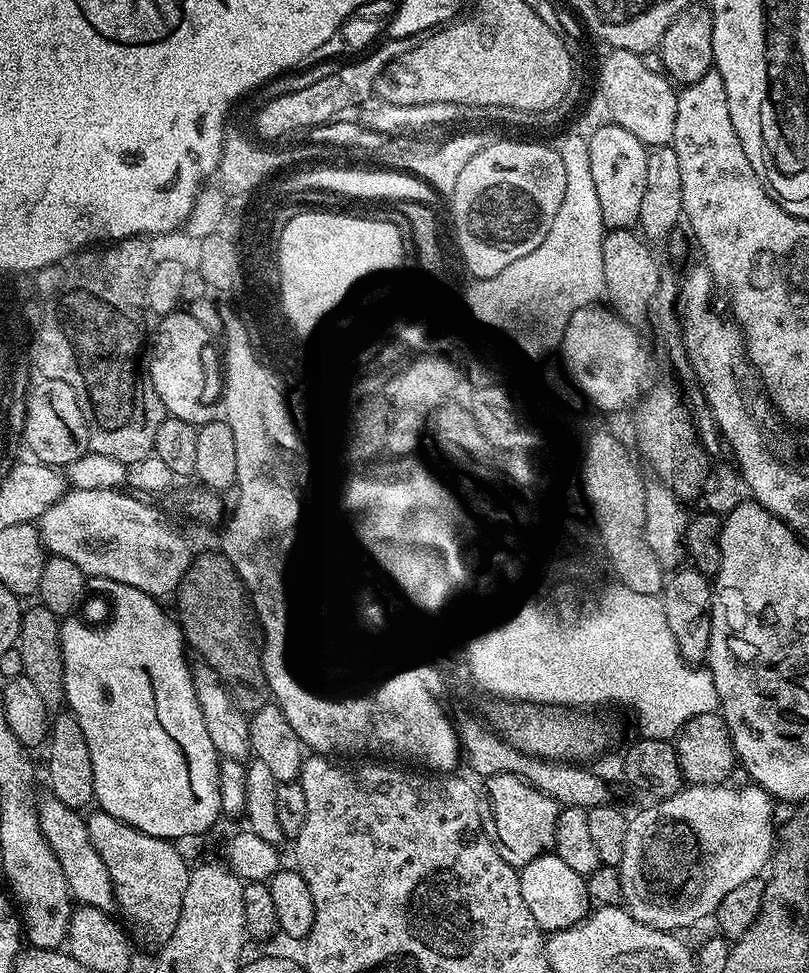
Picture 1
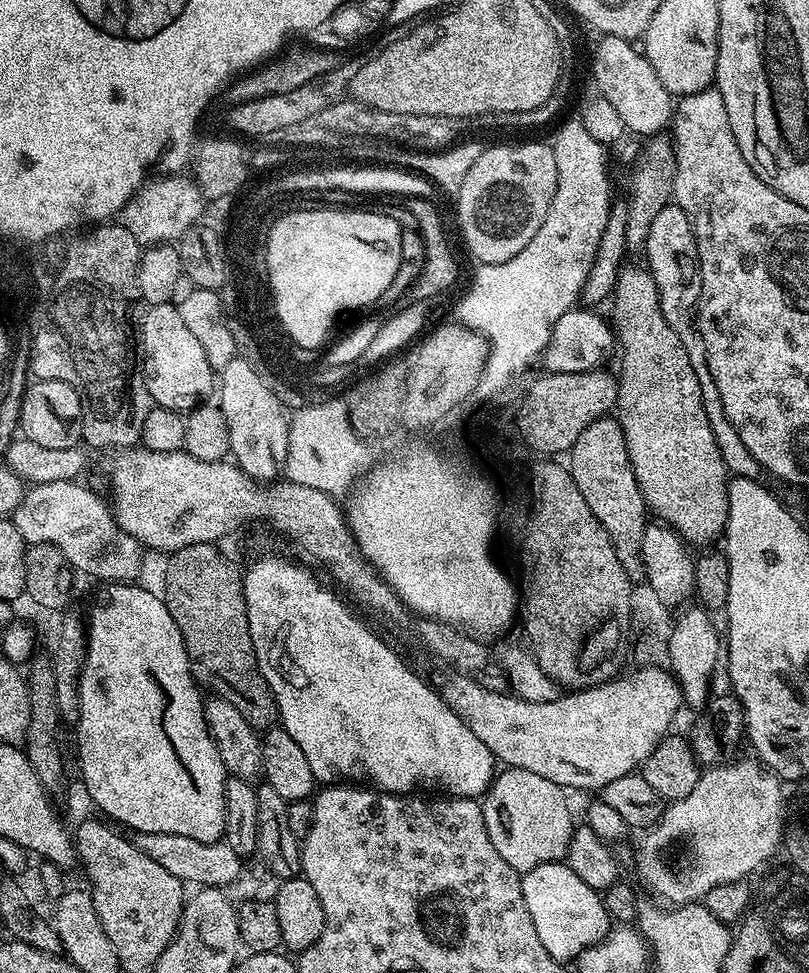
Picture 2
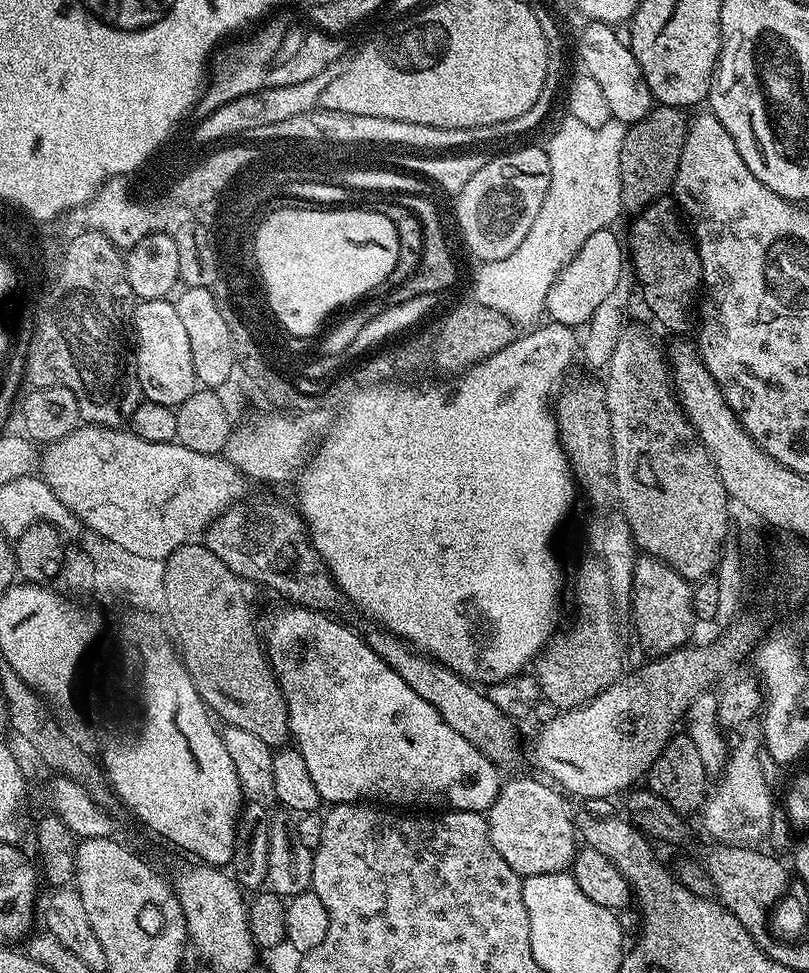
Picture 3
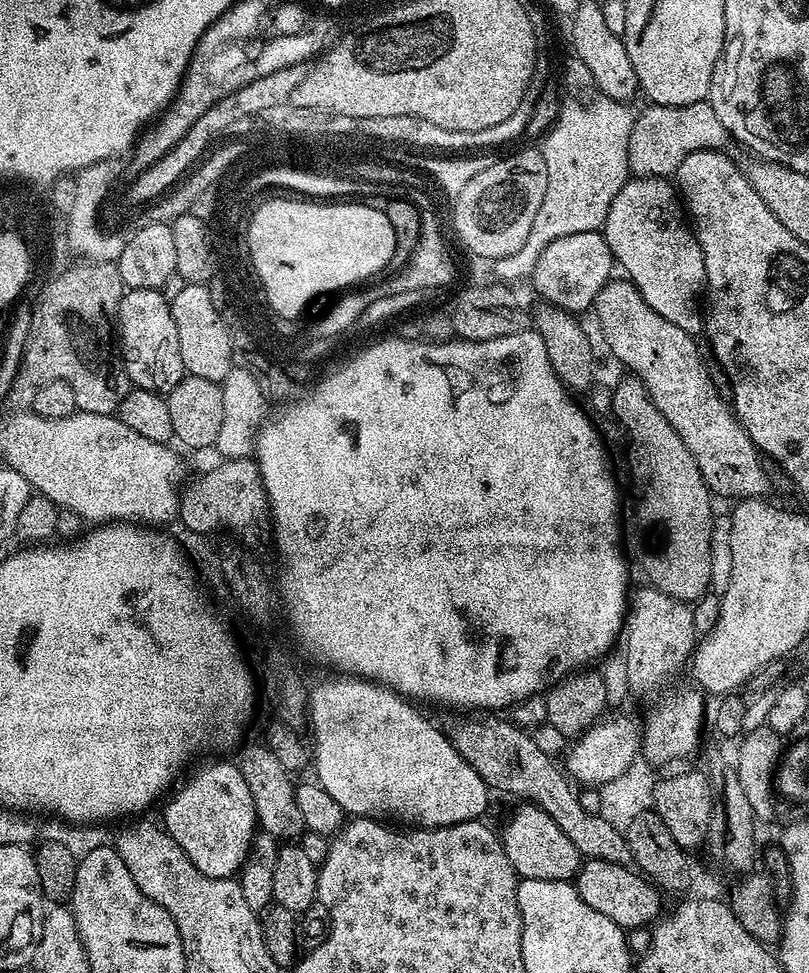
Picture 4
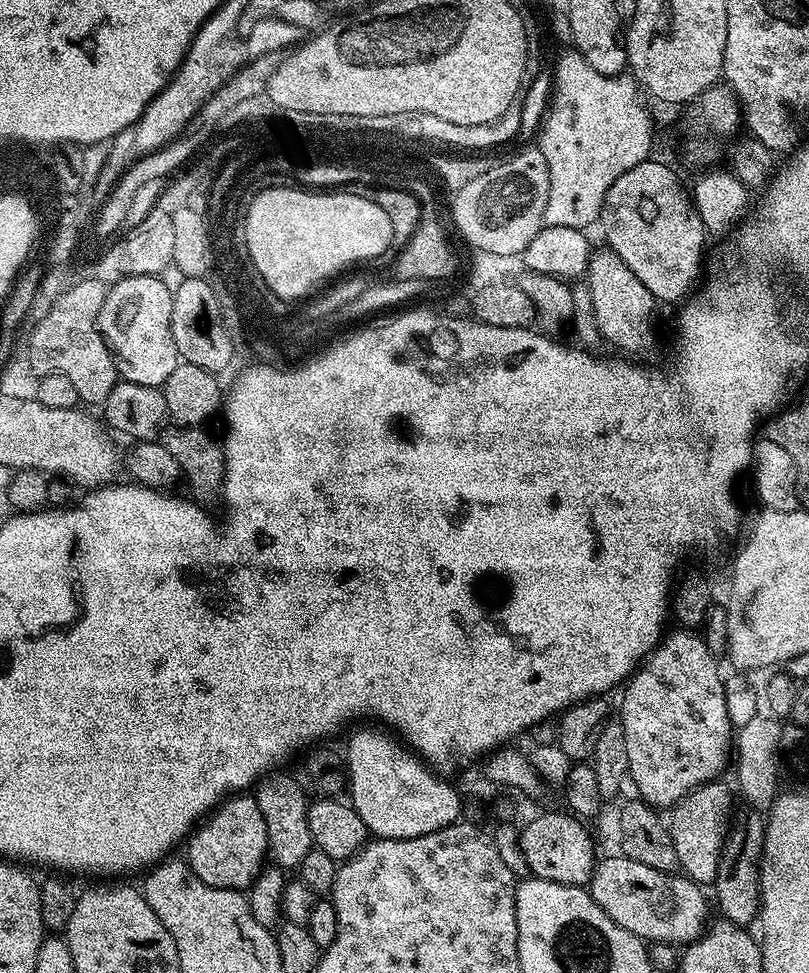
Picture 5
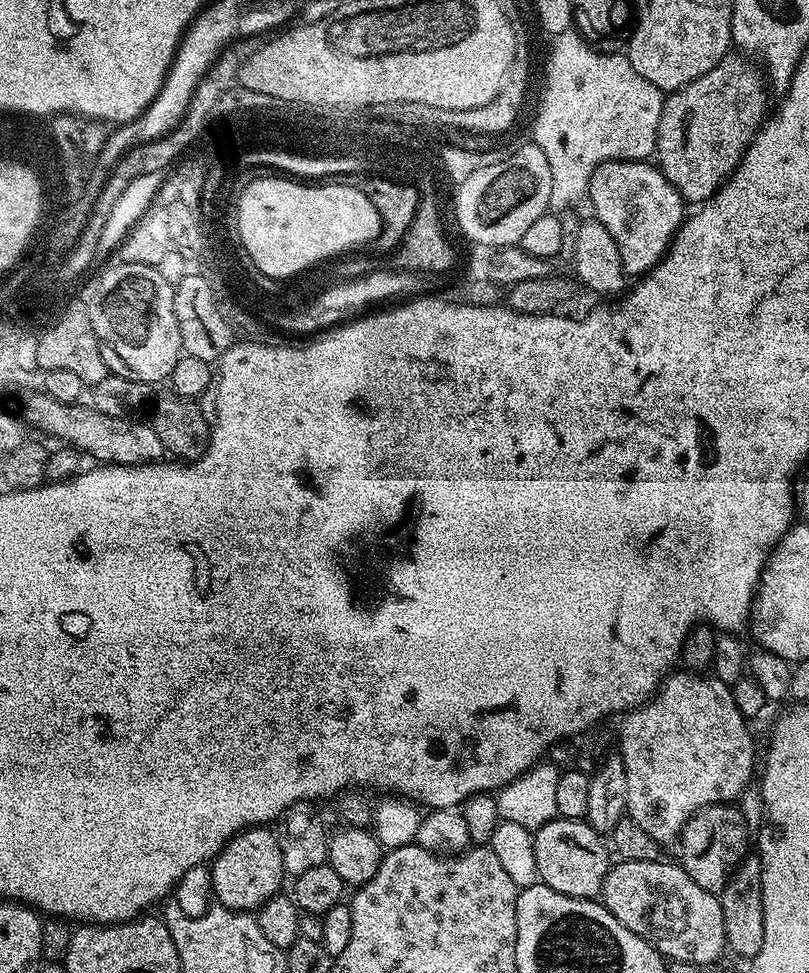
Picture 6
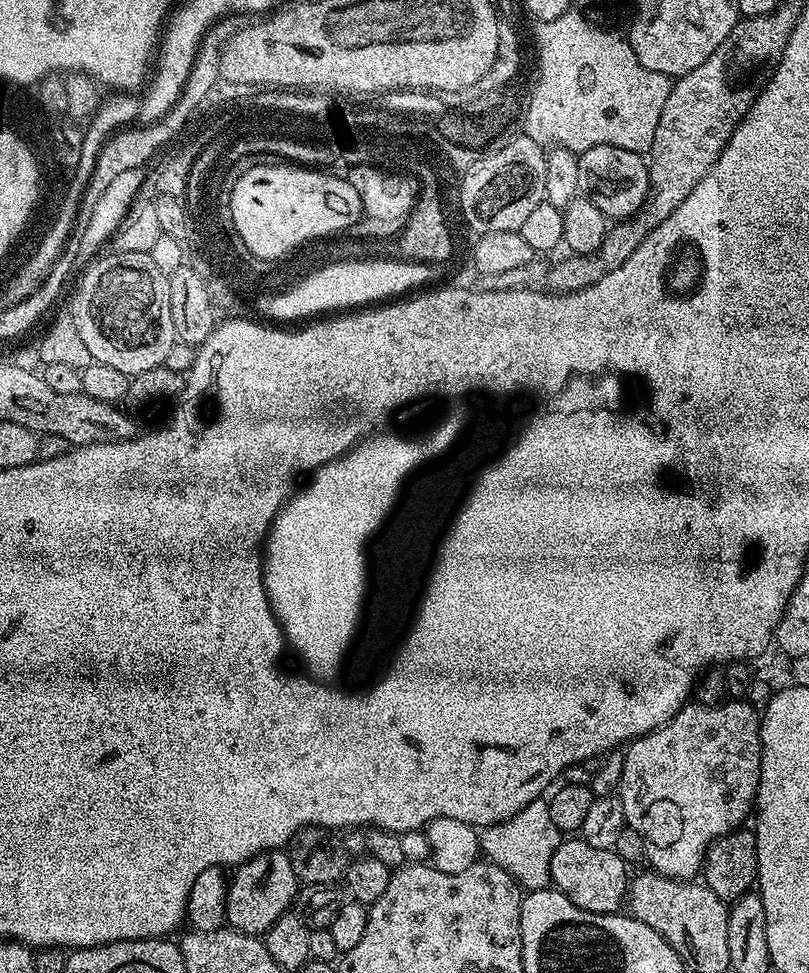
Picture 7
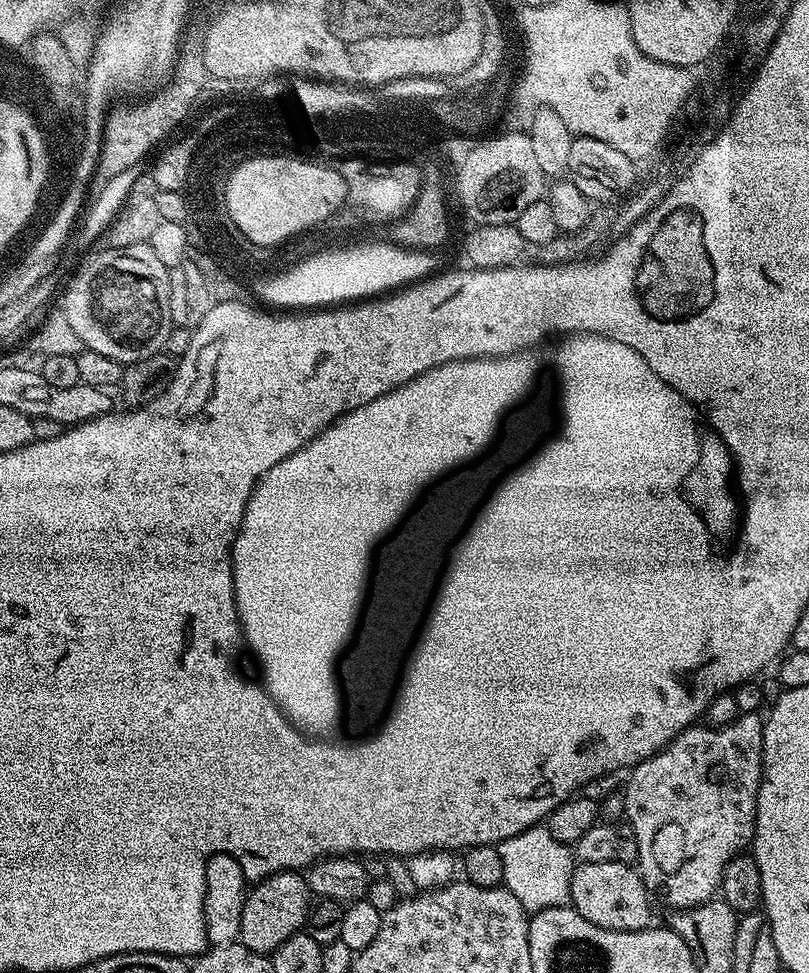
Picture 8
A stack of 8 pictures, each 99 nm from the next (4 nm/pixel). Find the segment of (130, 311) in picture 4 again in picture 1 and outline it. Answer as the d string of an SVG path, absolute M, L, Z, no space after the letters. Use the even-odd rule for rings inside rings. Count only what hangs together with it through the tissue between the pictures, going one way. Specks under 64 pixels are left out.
M177 310L168 316L159 317L160 325L156 328L156 333L151 333L150 348L152 353L146 356L146 380L152 389L158 394L162 402L165 413L169 416L176 416L180 420L185 420L194 425L208 423L213 419L214 412L208 407L212 400L204 391L208 388L208 372L204 369L204 347L208 344L210 333L203 328L202 324L194 318L188 310Z

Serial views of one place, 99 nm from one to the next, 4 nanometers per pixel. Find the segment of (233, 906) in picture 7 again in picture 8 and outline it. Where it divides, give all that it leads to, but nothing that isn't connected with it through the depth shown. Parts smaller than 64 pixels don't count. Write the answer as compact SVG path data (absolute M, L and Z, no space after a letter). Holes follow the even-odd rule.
M281 870L265 880L255 881L247 889L241 914L239 943L250 950L270 954L286 938L305 927L310 911L310 893L303 875L296 870Z

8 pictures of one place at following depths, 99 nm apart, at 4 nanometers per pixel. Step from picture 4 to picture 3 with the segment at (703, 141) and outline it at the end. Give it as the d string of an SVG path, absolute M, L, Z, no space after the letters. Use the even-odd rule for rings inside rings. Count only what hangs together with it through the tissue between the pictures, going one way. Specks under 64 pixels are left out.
M657 105L646 118L631 125L624 135L619 155L619 178L622 186L621 207L637 212L659 199L675 183L678 162L681 160L685 134L688 132L687 113L676 107Z

